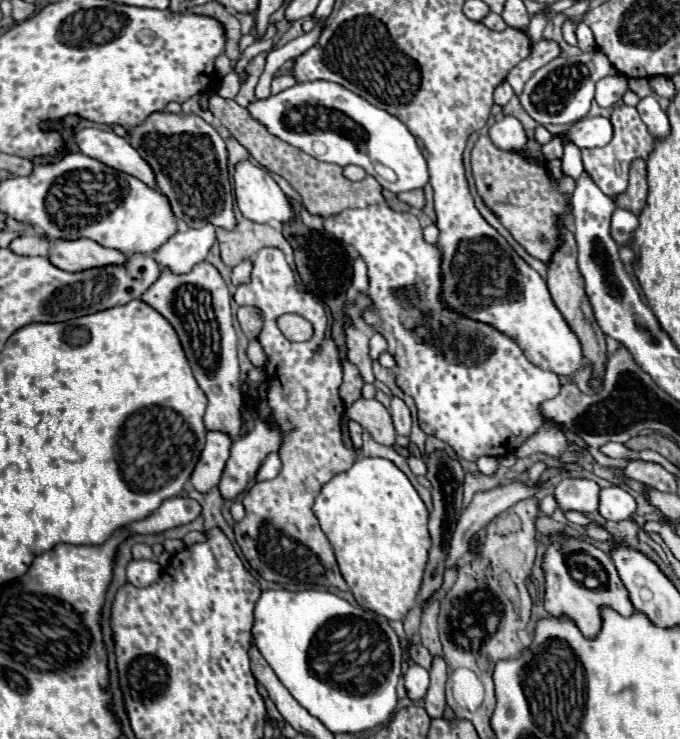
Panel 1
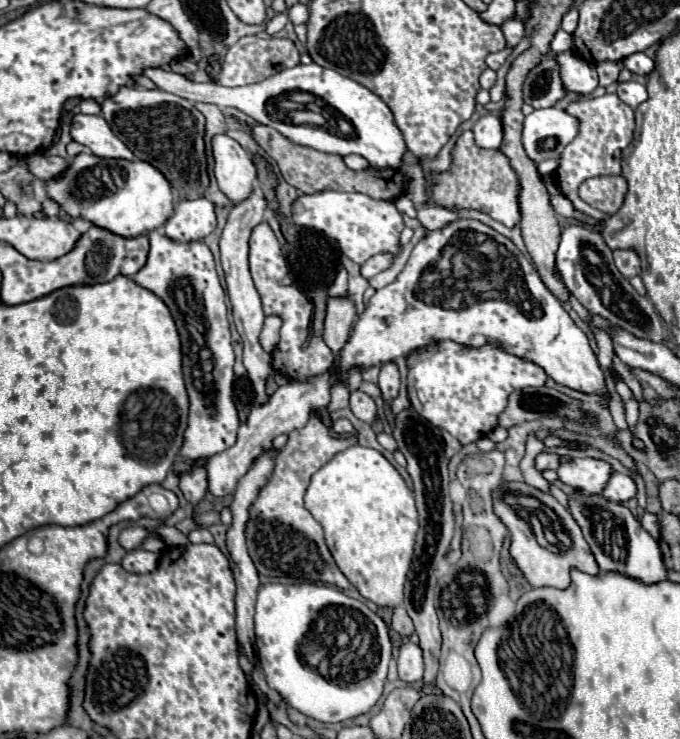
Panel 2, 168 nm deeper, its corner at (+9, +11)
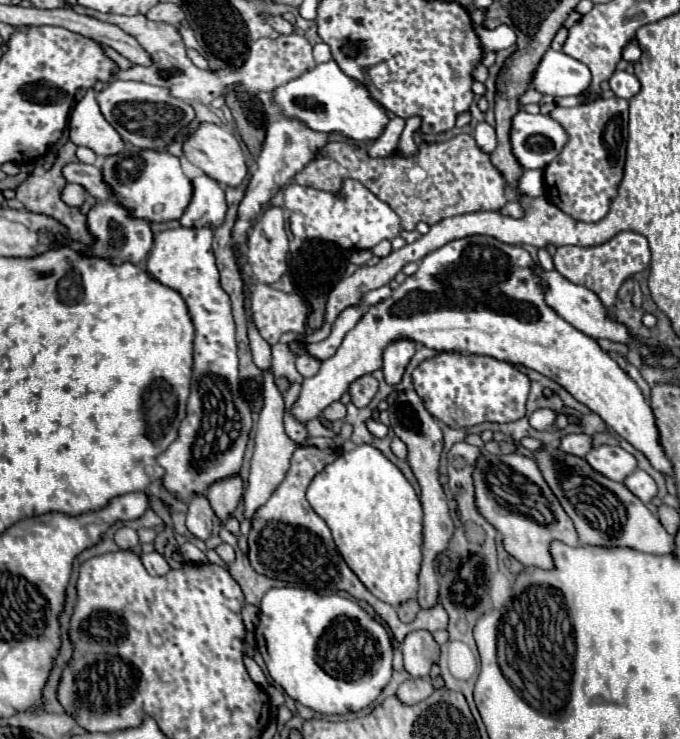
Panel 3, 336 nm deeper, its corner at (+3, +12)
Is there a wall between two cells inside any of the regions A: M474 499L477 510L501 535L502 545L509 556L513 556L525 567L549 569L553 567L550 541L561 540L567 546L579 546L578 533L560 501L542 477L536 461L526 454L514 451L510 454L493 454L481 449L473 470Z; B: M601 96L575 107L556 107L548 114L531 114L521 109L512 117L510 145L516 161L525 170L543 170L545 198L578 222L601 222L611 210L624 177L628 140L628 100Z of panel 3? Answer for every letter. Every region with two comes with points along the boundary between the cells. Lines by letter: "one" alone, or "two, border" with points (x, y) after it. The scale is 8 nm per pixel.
A: one
B: two, border (547, 115), (561, 126), (567, 139), (559, 152), (542, 169)

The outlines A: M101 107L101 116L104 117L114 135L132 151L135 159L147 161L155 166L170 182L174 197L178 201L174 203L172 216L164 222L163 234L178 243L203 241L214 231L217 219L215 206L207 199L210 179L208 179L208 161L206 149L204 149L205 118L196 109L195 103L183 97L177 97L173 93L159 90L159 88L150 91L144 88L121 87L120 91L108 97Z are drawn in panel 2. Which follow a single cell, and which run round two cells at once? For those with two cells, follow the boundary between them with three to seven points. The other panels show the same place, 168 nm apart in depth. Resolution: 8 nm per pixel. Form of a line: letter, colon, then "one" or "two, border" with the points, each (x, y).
A: two, border (206, 198), (195, 197), (178, 200)

